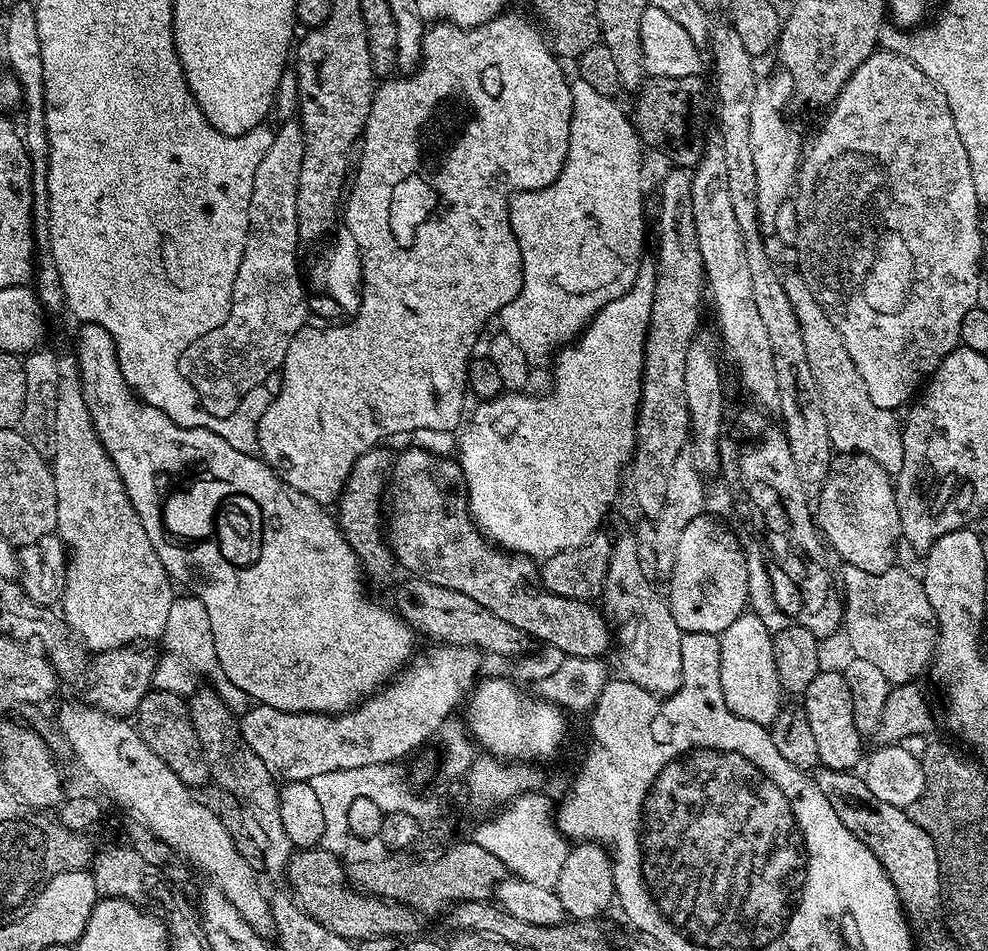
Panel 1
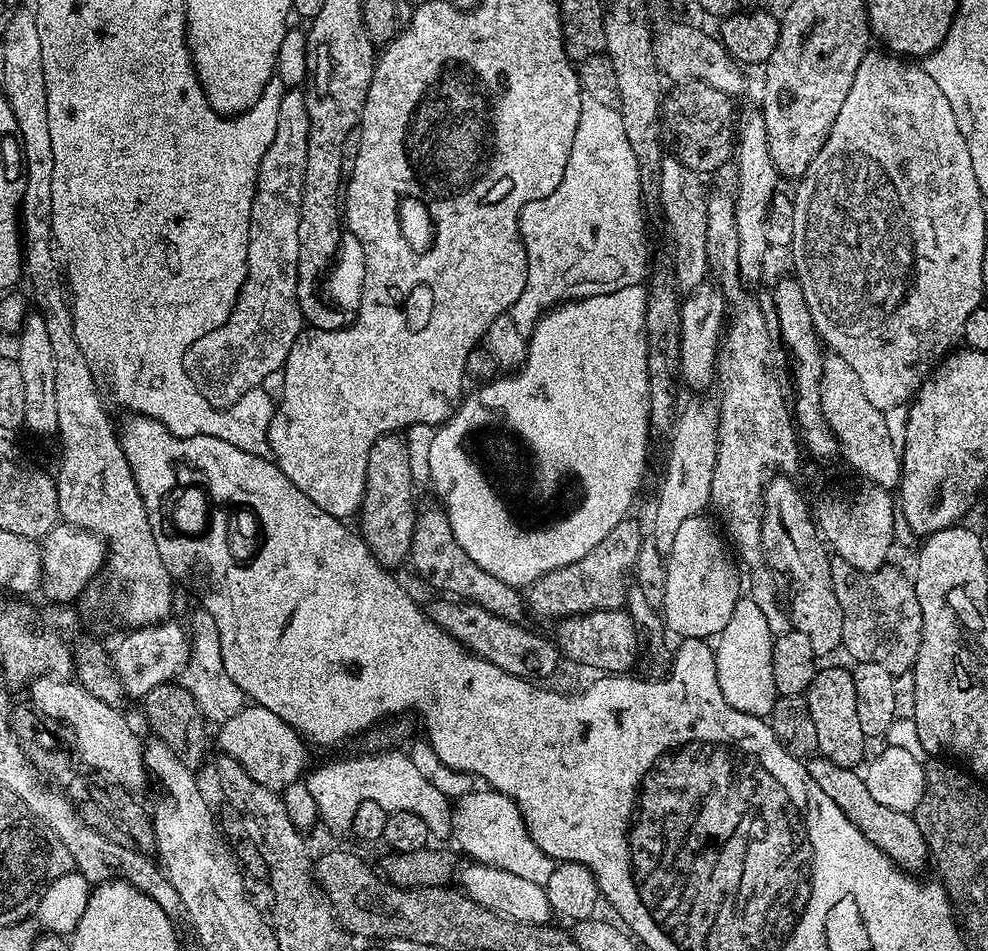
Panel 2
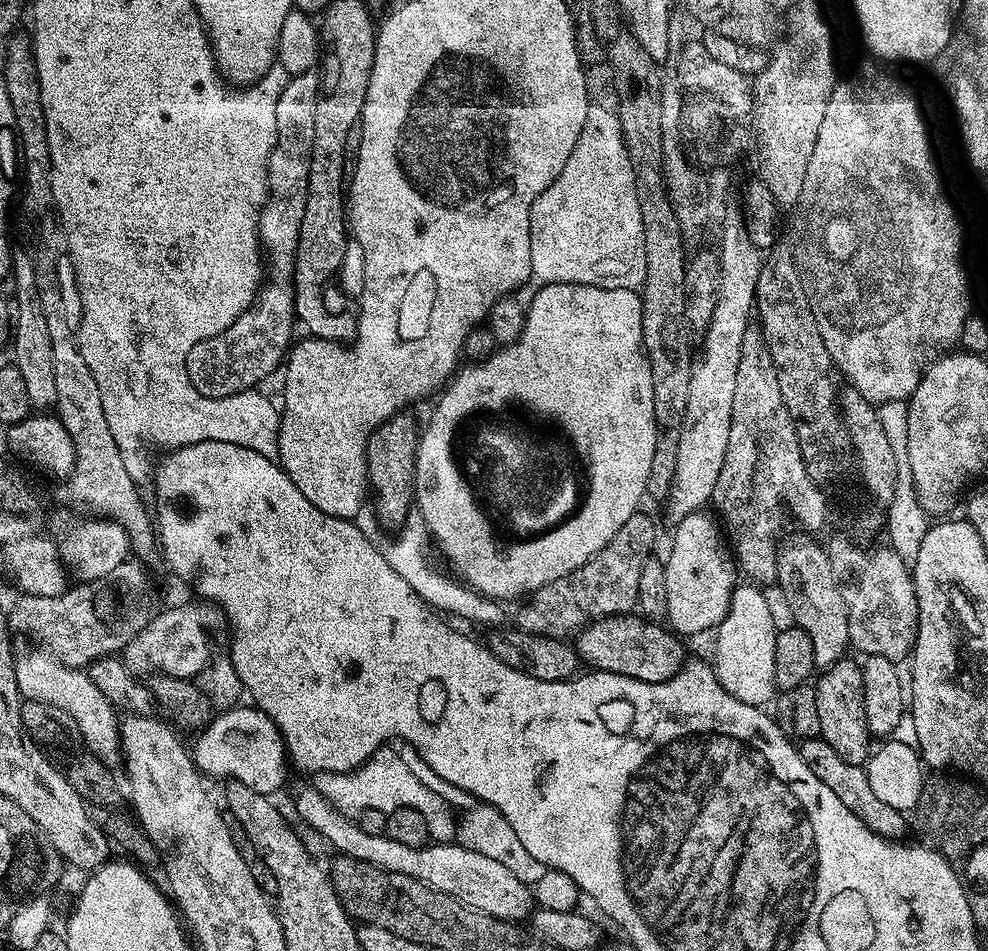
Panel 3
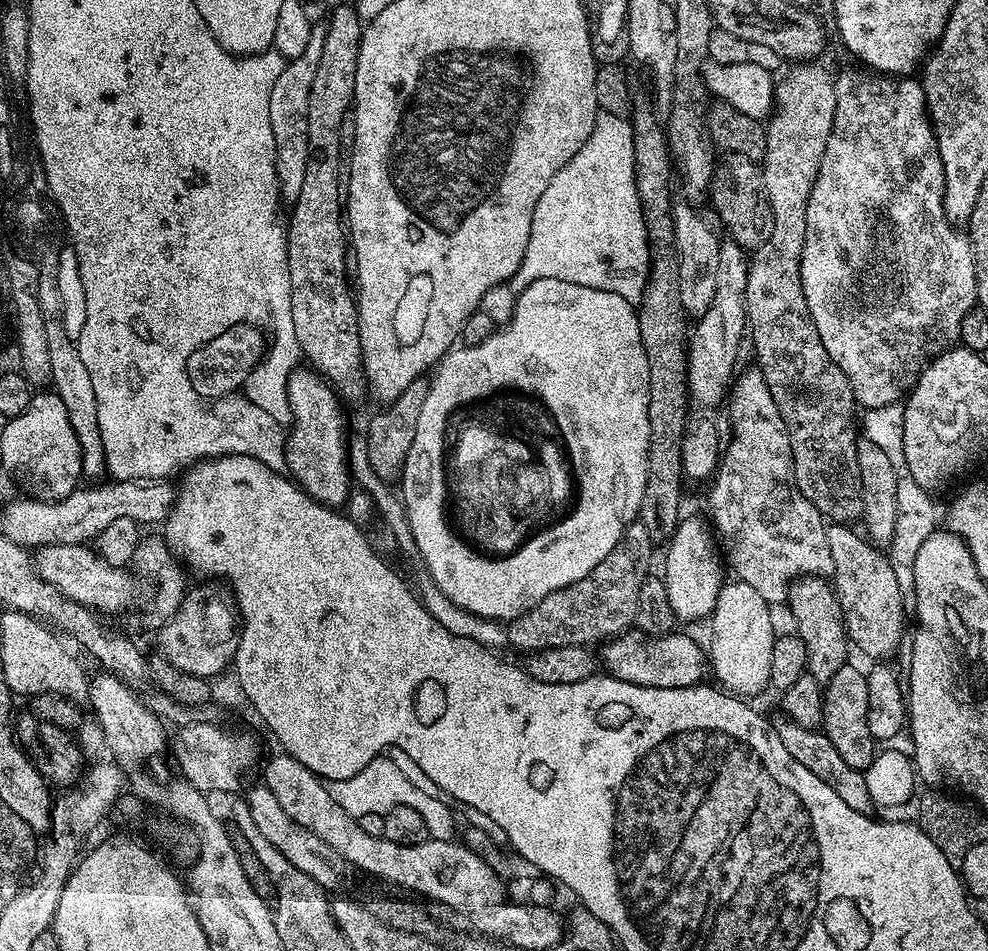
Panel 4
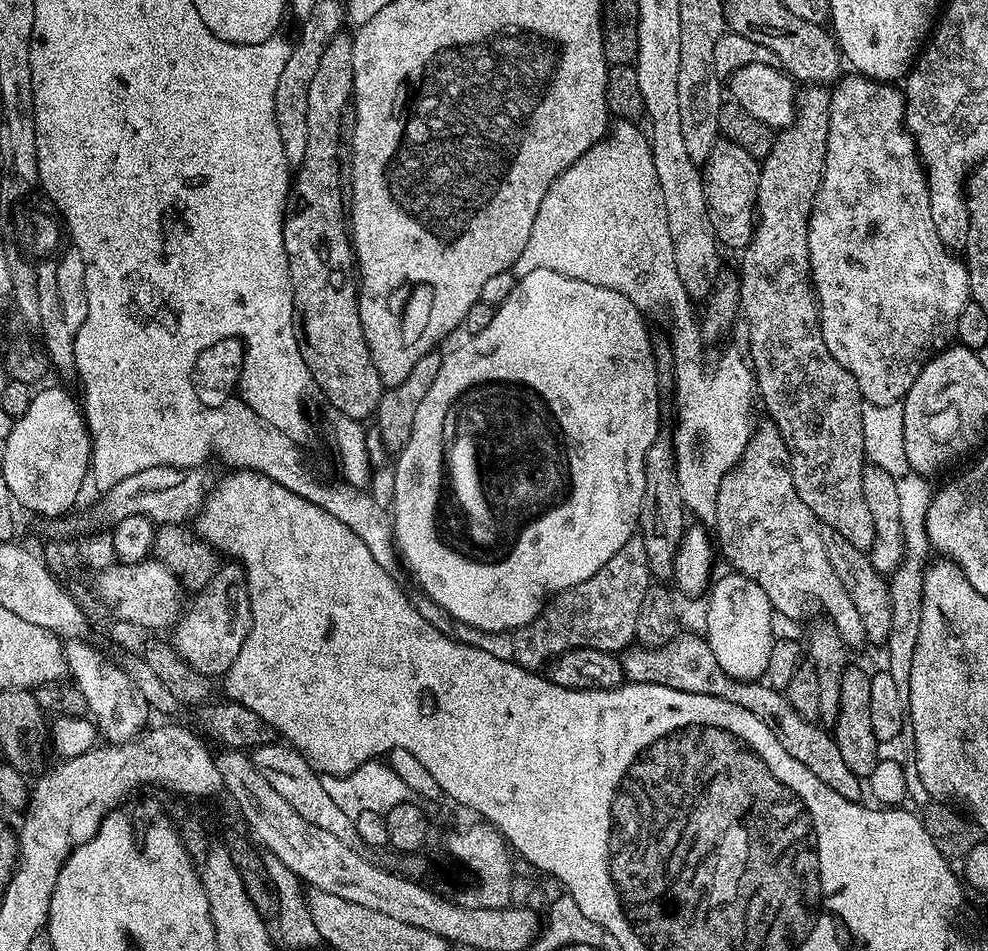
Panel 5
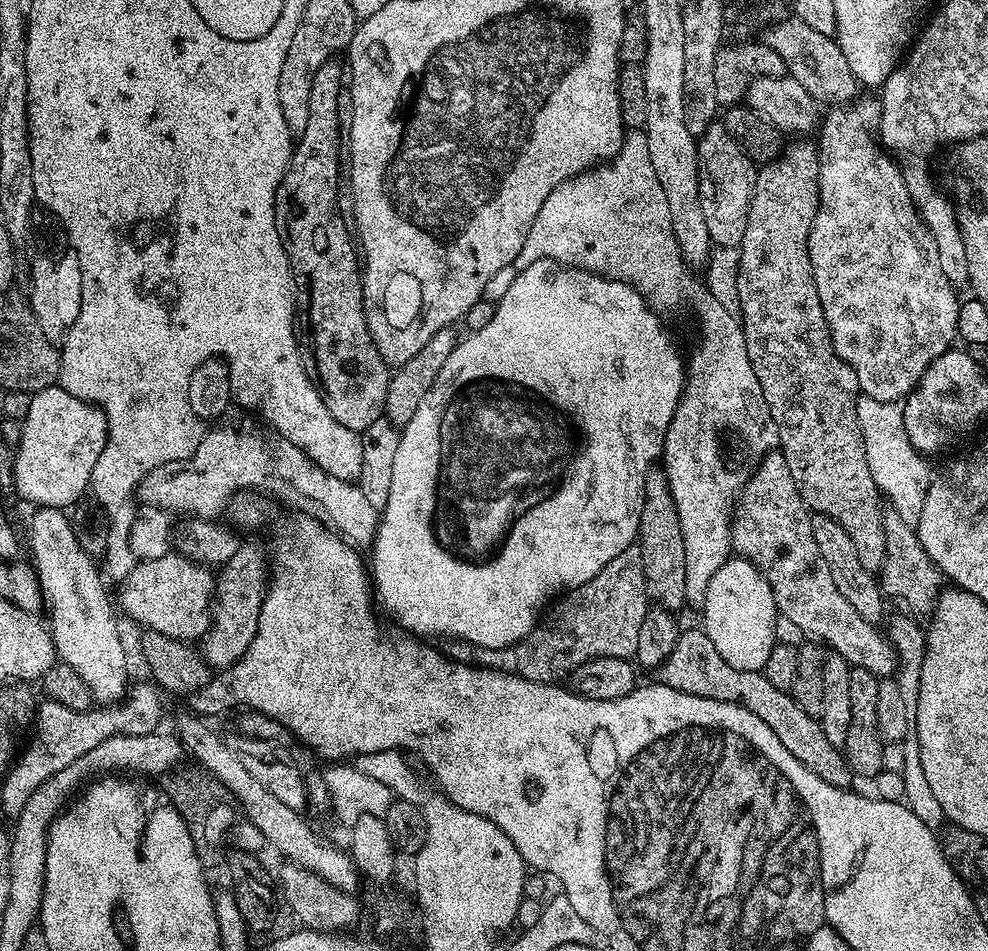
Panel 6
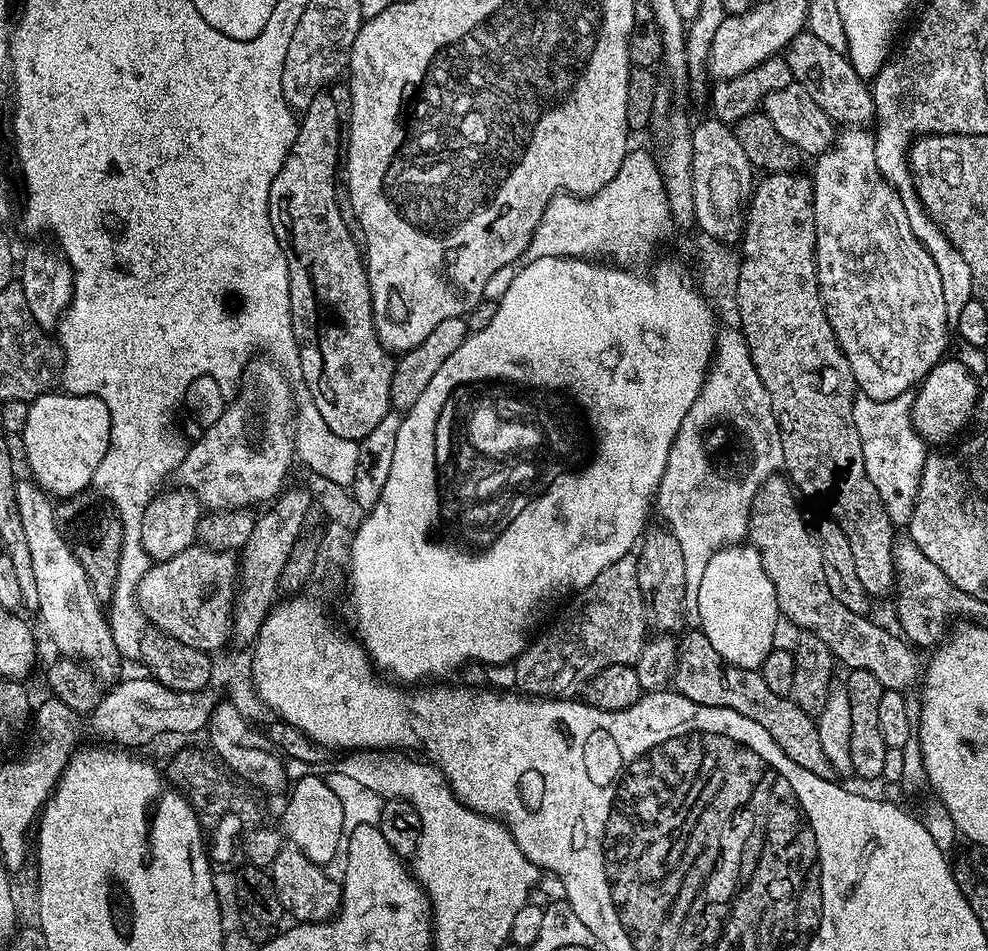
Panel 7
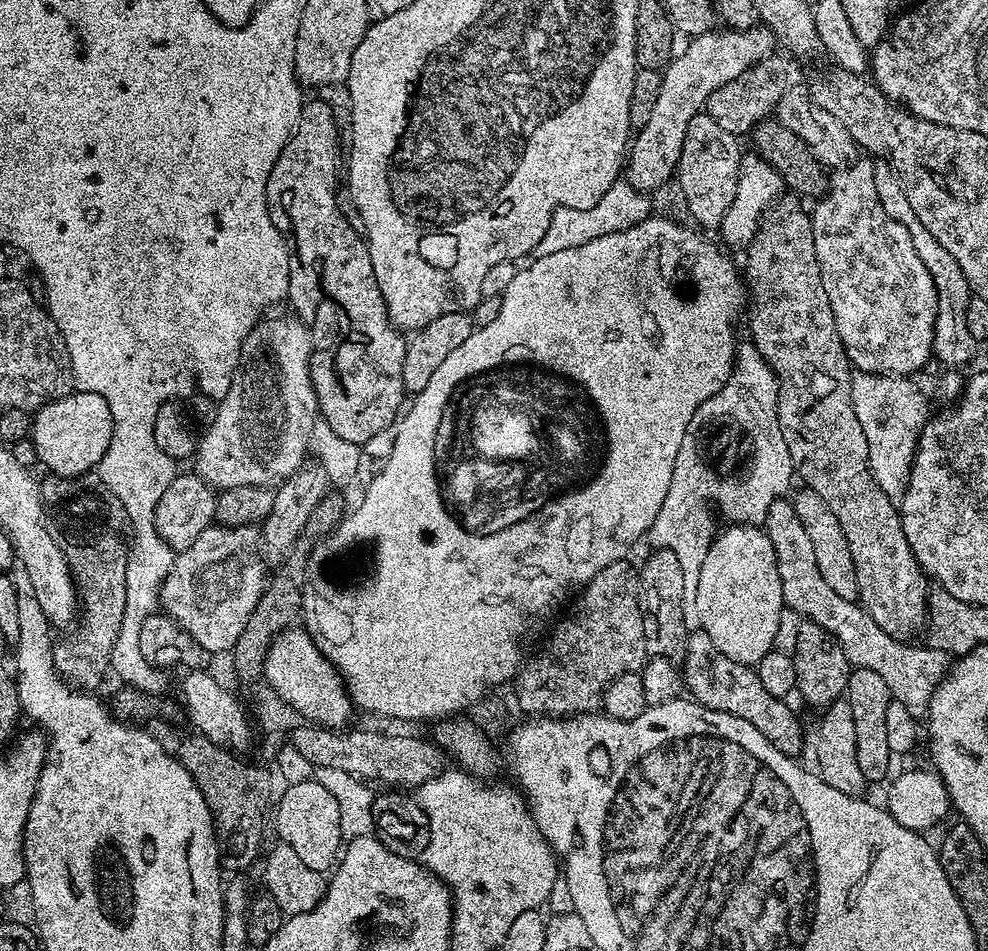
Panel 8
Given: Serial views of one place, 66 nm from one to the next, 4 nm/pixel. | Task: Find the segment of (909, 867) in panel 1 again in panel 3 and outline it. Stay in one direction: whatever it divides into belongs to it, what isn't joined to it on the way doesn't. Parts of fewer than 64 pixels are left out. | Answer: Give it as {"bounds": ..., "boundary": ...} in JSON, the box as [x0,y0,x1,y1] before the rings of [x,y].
{"bounds":[798,738,908,838],"boundary":[[[819,738],[801,739],[798,751],[802,762],[806,762],[814,778],[818,778],[818,782],[829,788],[840,799],[842,806],[854,813],[870,831],[889,838],[903,837],[900,835],[908,828],[907,822],[904,821],[907,820],[905,813],[894,810],[894,806],[886,806],[886,802],[874,798],[874,790],[870,790],[868,774],[863,767],[847,764],[842,758],[838,758],[838,754],[834,754],[834,750],[826,741]]]}

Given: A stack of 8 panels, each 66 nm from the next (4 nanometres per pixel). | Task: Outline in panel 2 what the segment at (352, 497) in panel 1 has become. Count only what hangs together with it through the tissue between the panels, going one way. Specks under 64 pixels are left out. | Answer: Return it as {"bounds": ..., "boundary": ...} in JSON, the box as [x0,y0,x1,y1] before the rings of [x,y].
{"bounds":[358,434,417,570],"boundary":[[[396,434],[379,436],[370,446],[370,454],[366,458],[366,476],[363,496],[359,504],[358,531],[364,537],[381,568],[396,570],[400,563],[407,561],[412,547],[412,530],[416,525],[417,513],[412,512],[412,456],[408,453],[406,445],[400,441]]]}

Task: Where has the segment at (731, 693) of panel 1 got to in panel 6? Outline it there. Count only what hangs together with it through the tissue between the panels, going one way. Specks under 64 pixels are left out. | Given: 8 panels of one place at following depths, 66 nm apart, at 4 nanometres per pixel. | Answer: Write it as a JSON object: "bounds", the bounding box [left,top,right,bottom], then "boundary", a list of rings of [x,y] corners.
{"bounds":[702,558,778,672],"boundary":[[[730,558],[717,570],[710,578],[710,586],[706,586],[706,598],[702,605],[702,611],[704,611],[702,627],[705,634],[710,638],[710,642],[714,642],[714,650],[718,650],[718,654],[722,654],[722,658],[726,662],[730,662],[730,666],[734,666],[734,670],[759,672],[764,669],[766,658],[770,658],[770,650],[778,643],[776,638],[778,613],[774,594],[766,582],[766,578],[749,560]]]}

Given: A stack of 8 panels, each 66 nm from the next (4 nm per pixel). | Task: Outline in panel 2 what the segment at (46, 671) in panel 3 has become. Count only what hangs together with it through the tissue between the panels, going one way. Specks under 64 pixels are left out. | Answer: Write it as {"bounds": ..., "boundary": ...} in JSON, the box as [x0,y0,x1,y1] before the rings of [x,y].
{"bounds":[30,676,144,790],"boundary":[[[39,676],[30,685],[30,703],[39,712],[46,712],[60,720],[76,735],[76,748],[80,759],[89,764],[101,777],[126,789],[137,790],[144,784],[144,744],[136,737],[132,724],[121,709],[108,706],[106,702],[90,694],[75,679],[58,680],[51,676]]]}

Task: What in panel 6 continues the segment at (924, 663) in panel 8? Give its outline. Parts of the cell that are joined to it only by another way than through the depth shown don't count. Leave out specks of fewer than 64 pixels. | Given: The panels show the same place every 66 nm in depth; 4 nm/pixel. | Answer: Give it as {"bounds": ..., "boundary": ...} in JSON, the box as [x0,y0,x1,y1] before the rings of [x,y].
{"bounds":[732,450,896,678],"boundary":[[[773,450],[764,457],[740,491],[732,510],[732,551],[737,557],[749,560],[763,574],[774,594],[777,613],[790,618],[790,622],[794,622],[805,637],[824,646],[829,644],[827,647],[837,652],[849,666],[870,670],[870,674],[878,678],[888,678],[895,673],[896,651],[888,643],[887,635],[877,625],[866,622],[866,618],[862,618],[862,614],[858,614],[858,610],[842,598],[838,586],[834,586],[830,566],[826,566],[826,558],[822,558],[822,550],[818,550],[818,542],[814,542],[810,509],[800,497],[790,466],[786,466],[786,458],[779,450]]]}

